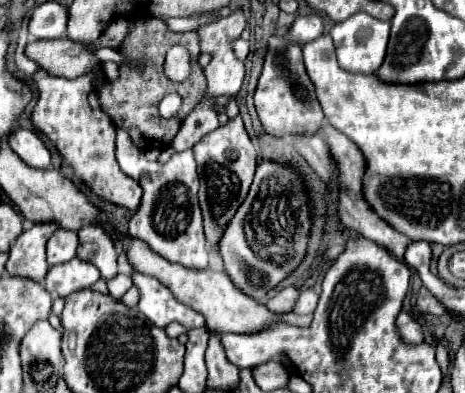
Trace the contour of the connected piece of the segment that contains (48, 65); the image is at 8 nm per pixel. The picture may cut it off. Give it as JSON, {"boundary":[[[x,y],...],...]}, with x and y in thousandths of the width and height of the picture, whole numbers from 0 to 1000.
{"boundary":[[[151,97],[65,107],[56,112],[52,137],[103,188],[133,198],[168,198],[215,168],[211,148],[185,122],[185,112],[155,107]]]}

